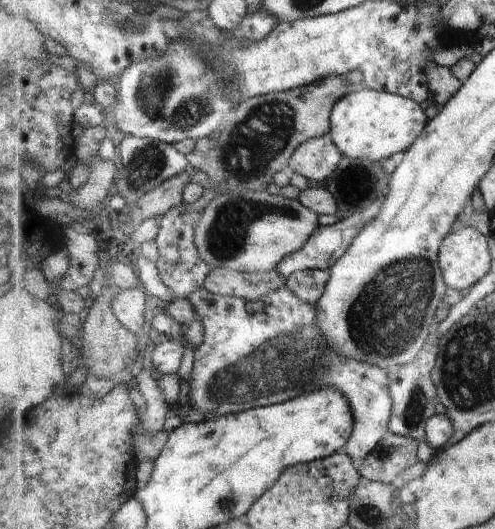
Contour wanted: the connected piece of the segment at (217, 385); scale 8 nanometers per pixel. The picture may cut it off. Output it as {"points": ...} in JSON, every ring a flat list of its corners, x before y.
{"points":[[288,285,273,290,264,296,261,302,214,294,205,287,199,289,189,299,206,328,205,343,196,351,190,397,193,407,201,410,207,419,215,420,220,416,240,413,257,405,283,403,287,399,294,399,305,393,336,388,341,389,350,399,356,416,354,435,347,443,347,454,355,462,361,464,370,458,392,433,390,424,394,415,394,399,390,393,388,371,355,359,348,359,334,350,328,350,331,355,323,353,323,347,327,349,326,336,322,333,322,324,318,321,318,303,311,304,303,300,302,297,295,295]]}

